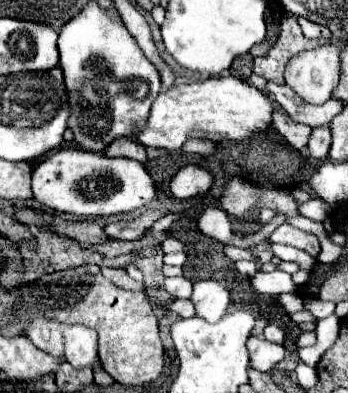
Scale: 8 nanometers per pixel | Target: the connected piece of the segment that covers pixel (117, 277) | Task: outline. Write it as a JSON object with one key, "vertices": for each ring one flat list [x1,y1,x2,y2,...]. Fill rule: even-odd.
{"vertices":[[103,267,103,275,107,279,111,279,117,287,121,289,127,289,127,291,143,291,143,283,141,281,135,281,127,275,125,269,115,269,115,267]]}

